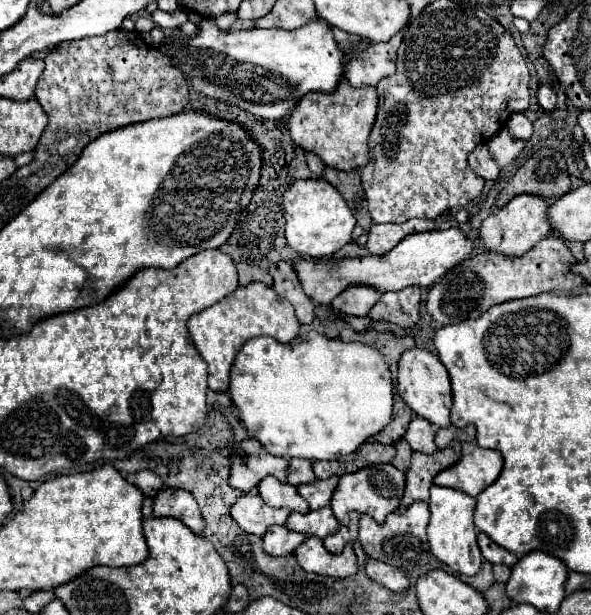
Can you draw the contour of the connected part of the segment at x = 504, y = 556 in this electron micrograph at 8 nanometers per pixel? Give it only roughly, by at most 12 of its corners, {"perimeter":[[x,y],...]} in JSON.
{"perimeter":[[479,533],[479,547],[489,563],[509,567],[517,563],[517,555],[497,547],[485,533]]}

